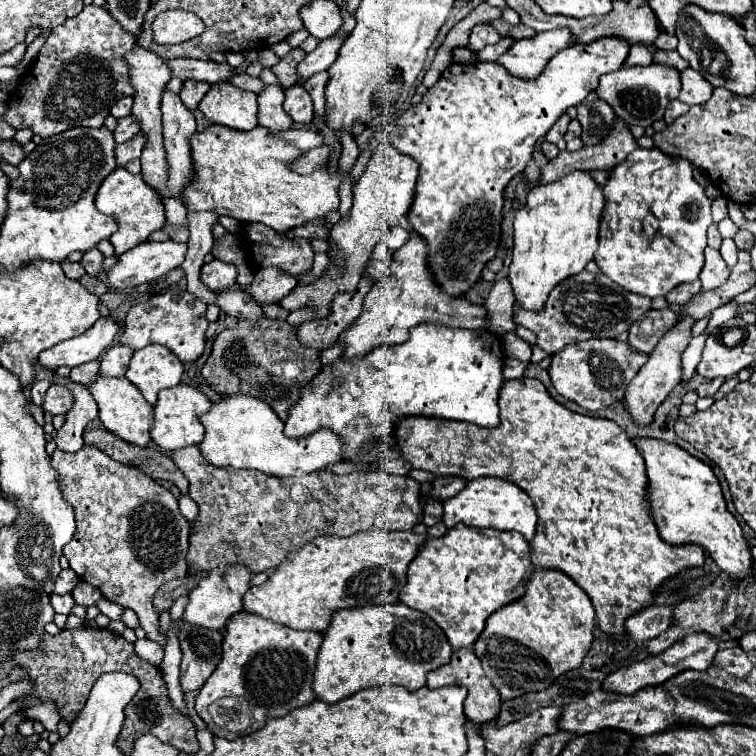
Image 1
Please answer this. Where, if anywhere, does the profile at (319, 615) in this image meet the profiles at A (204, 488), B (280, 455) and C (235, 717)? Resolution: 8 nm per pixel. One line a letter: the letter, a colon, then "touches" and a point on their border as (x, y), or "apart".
A: touches (294, 549)
B: apart
C: touches (280, 624)

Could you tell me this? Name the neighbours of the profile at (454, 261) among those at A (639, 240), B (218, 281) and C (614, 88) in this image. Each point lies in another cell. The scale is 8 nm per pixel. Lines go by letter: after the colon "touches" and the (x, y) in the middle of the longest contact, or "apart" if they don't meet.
A: apart
B: apart
C: touches (606, 73)

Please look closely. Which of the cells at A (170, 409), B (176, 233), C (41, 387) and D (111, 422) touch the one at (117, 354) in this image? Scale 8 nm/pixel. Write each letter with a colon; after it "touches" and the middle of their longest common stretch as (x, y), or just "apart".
A: apart
B: apart
C: apart
D: touches (110, 377)

